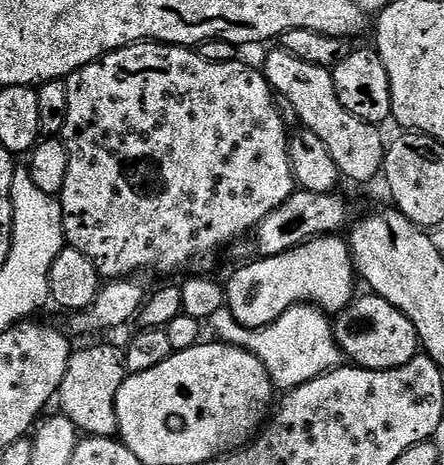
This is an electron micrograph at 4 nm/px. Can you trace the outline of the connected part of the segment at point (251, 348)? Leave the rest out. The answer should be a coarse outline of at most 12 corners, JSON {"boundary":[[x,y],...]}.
{"boundary":[[307,303],[263,328],[227,307],[208,321],[219,341],[293,390],[343,363],[332,320]]}

